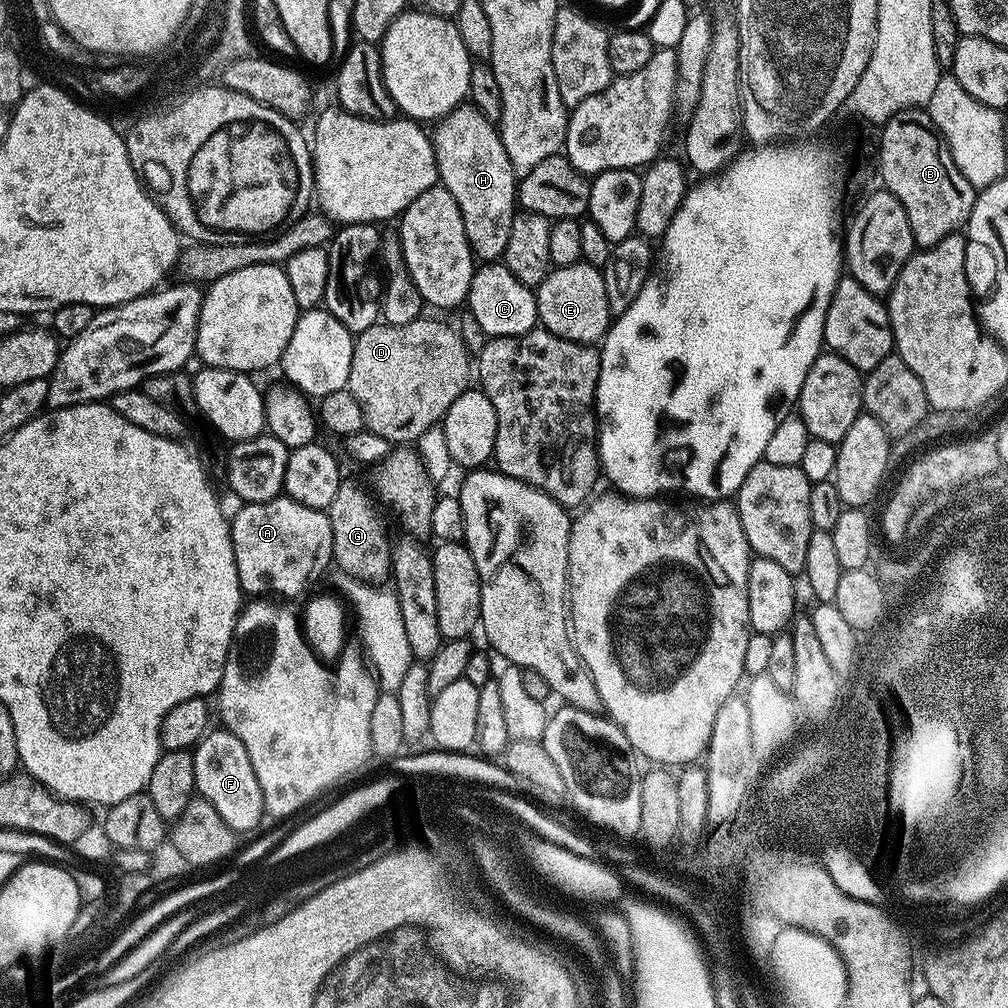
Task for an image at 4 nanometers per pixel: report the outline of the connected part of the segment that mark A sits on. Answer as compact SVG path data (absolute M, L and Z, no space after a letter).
M281 494L257 504L245 504L230 522L234 558L241 593L275 594L296 598L311 580L316 580L332 559L332 531L327 511L292 500Z

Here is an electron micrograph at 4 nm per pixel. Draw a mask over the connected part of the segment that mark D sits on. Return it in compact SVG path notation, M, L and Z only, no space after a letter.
M421 318L405 324L377 322L355 337L347 389L358 398L358 406L362 406L365 428L382 434L389 445L404 446L418 441L424 432L443 419L454 398L468 387L468 348L463 338L440 320Z

